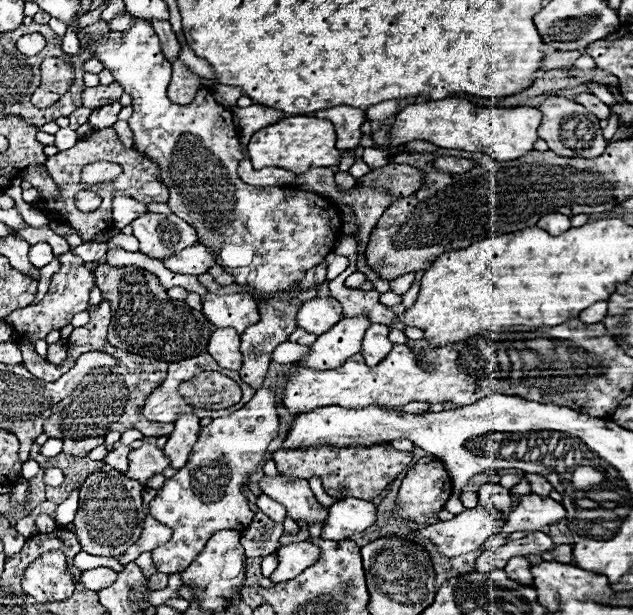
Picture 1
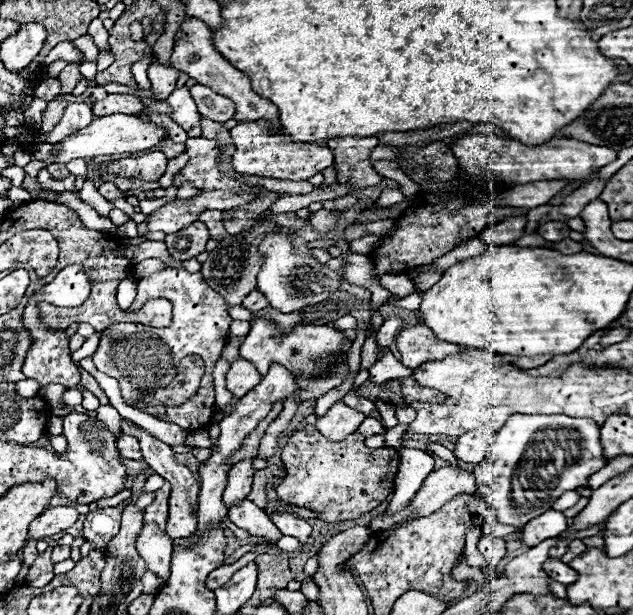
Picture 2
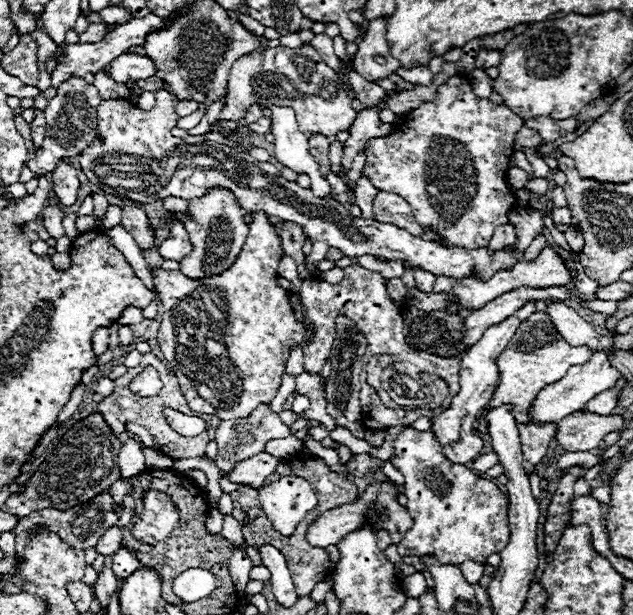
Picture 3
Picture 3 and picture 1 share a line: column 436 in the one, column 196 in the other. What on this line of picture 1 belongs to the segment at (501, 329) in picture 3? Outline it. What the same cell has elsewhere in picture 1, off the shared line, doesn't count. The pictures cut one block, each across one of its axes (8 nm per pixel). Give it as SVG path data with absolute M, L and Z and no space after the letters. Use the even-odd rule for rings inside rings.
M182 414L174 420L174 430L168 436L164 454L170 458L174 468L180 468L188 462L188 456L200 434L200 418L196 414Z

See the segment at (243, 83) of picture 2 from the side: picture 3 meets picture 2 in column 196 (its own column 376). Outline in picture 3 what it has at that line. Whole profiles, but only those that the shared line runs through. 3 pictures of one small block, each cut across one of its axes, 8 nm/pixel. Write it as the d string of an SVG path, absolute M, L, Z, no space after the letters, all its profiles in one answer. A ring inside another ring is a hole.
M376 18L368 24L368 32L354 54L354 70L368 82L388 78L400 68L400 62L390 54L386 44L386 18Z

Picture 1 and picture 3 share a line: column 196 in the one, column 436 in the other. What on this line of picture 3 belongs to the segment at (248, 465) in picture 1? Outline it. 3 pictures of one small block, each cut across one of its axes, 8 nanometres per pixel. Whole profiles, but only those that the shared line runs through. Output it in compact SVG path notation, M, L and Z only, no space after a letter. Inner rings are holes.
M406 426L406 428L396 436L396 440L394 440L394 456L392 456L390 460L392 460L394 468L396 468L396 470L404 476L404 480L406 480L406 482L404 482L404 494L406 494L406 498L408 498L406 510L408 510L408 514L410 514L412 520L414 520L412 528L410 528L410 530L406 532L406 536L398 542L398 552L400 552L402 556L424 556L424 554L432 554L432 556L436 556L442 564L462 564L464 560L484 562L490 554L502 552L504 546L510 542L510 528L508 528L508 498L506 498L506 494L504 494L492 480L480 478L476 472L472 472L472 470L466 468L464 464L452 464L452 462L444 456L444 450L442 450L442 446L436 442L432 430L420 432L420 430L414 430L412 426Z

